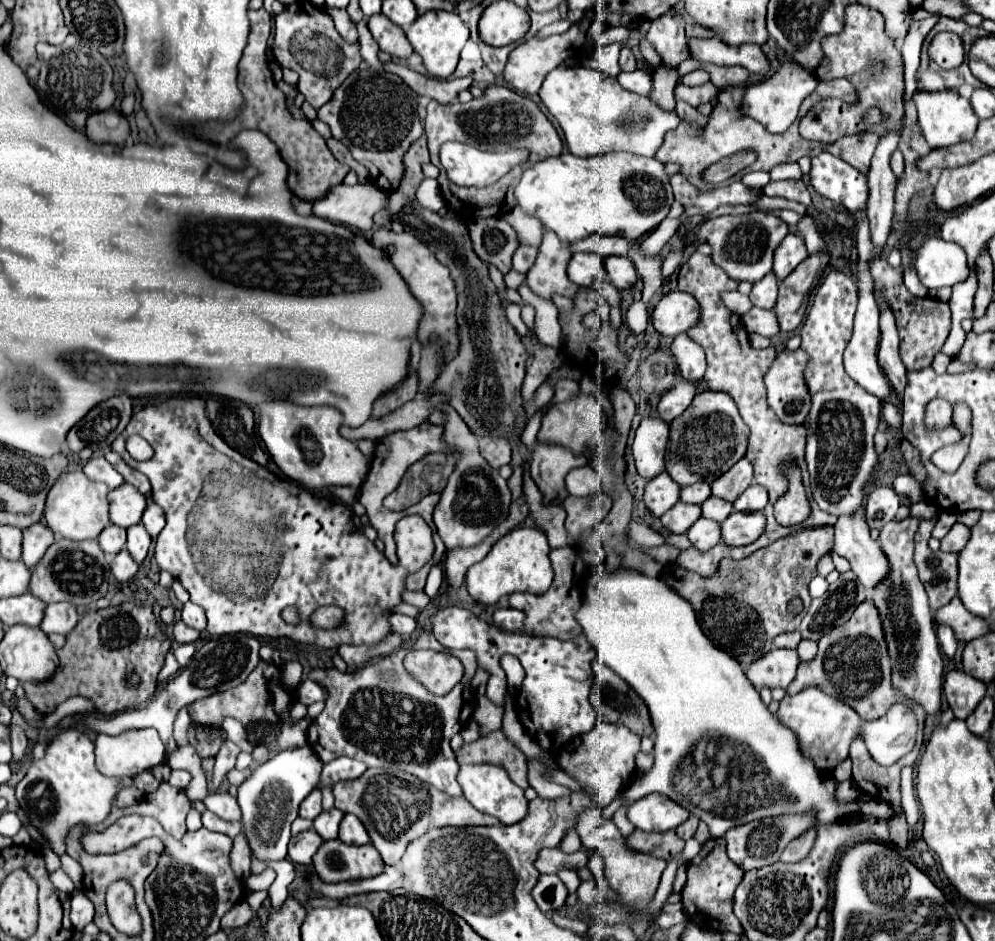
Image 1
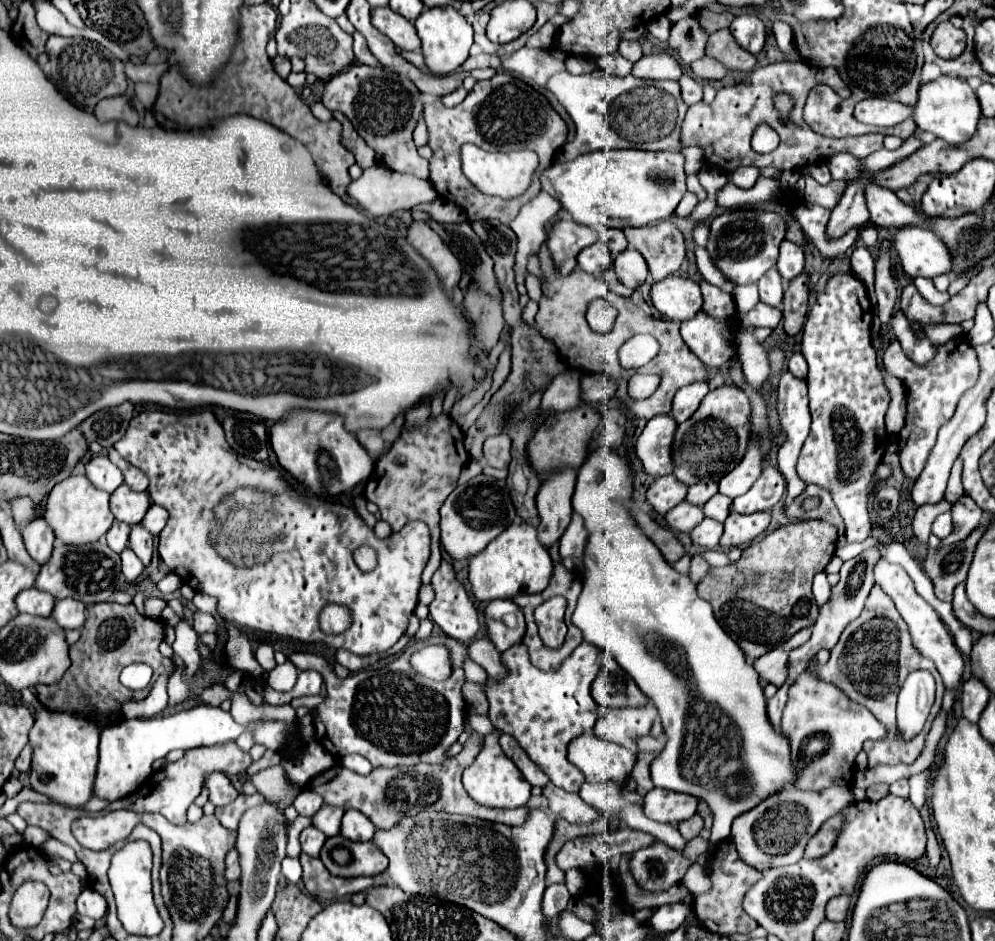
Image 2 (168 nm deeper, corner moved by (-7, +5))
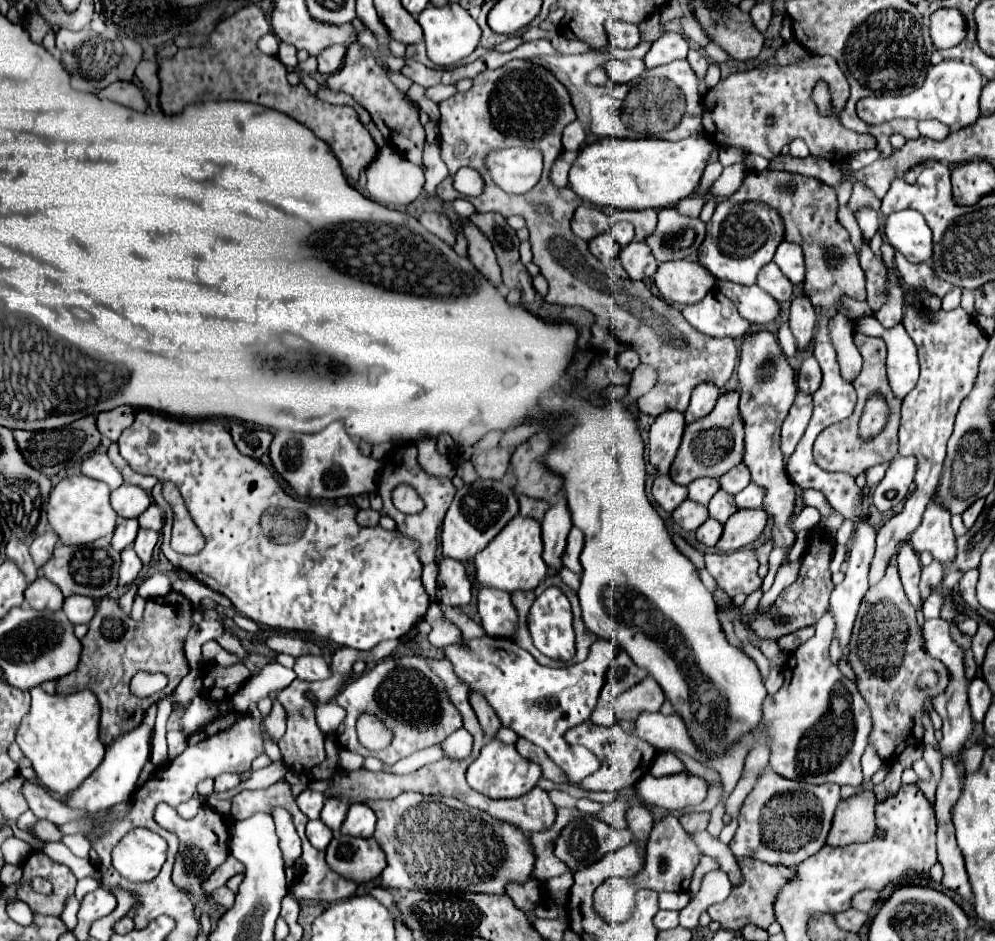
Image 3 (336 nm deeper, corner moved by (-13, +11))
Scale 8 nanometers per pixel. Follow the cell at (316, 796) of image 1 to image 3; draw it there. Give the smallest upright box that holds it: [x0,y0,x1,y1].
[296,790,324,820]

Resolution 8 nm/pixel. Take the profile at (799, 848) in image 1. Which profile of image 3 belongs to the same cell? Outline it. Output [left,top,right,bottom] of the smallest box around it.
[826,788,876,846]

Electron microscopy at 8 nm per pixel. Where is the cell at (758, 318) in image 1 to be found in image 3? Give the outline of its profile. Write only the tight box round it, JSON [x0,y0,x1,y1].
[718,282,780,324]

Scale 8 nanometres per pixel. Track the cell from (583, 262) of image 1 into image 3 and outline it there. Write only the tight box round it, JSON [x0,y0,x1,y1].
[588,232,620,264]

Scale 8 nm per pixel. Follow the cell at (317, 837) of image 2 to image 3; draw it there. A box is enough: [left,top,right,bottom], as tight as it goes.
[306,820,332,850]

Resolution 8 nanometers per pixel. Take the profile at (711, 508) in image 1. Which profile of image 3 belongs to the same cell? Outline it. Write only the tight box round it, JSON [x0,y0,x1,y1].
[708,490,738,524]

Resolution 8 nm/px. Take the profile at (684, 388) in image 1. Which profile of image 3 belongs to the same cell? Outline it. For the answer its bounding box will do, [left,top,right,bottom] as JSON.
[684,384,720,424]

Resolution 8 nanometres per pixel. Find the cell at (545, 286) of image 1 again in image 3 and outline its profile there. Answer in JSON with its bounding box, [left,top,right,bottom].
[572,206,612,242]

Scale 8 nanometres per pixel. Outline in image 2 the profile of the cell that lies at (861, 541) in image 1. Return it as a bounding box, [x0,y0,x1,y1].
[874,560,964,692]

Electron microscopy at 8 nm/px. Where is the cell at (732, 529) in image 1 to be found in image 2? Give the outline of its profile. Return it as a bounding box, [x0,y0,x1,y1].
[720,512,770,548]

